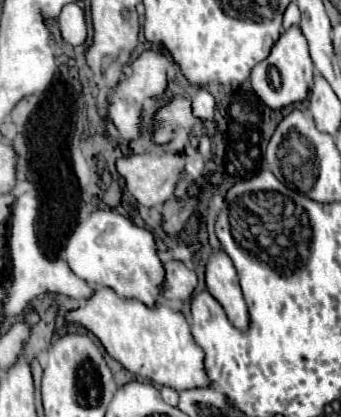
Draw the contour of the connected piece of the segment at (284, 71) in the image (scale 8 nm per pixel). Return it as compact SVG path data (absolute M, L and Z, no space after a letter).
M291 26L289 30L285 30L285 34L275 42L271 54L251 70L251 86L255 94L263 100L265 106L273 110L301 102L309 92L311 80L313 80L313 62L309 58L305 36L301 34L299 26Z

